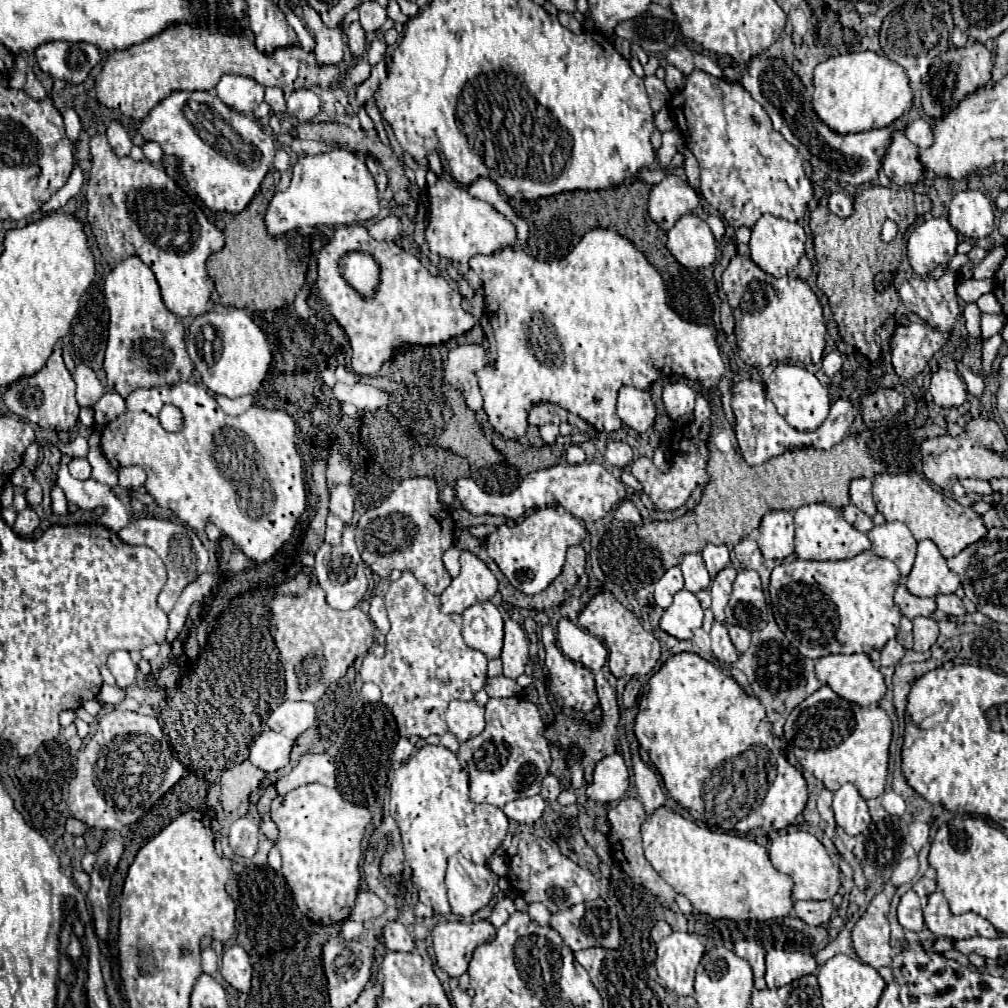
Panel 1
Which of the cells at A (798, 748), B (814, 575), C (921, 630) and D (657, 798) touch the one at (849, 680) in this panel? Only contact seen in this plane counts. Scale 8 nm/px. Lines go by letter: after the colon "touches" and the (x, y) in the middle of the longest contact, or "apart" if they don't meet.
A: touches (846, 699)
B: touches (842, 654)
C: apart
D: apart

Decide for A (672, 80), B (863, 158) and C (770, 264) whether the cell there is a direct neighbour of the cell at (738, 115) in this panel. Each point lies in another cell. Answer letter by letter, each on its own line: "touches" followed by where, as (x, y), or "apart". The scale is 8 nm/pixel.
A: touches (680, 88)
B: touches (773, 125)
C: touches (775, 216)

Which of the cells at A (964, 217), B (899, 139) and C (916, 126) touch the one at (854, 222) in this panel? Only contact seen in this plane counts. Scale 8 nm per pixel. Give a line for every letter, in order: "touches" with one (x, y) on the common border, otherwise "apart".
A: apart
B: touches (902, 186)
C: apart

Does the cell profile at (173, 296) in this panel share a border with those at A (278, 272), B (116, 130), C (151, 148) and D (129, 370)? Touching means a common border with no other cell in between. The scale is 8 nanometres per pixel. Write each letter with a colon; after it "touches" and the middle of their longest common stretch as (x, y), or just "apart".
A: touches (213, 253)
B: touches (113, 149)
C: touches (152, 162)
D: touches (162, 298)

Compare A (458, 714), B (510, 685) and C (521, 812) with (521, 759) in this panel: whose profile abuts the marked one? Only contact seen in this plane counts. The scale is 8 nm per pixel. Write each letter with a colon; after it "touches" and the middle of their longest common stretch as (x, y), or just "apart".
A: touches (481, 731)
B: touches (506, 697)
C: touches (519, 798)

